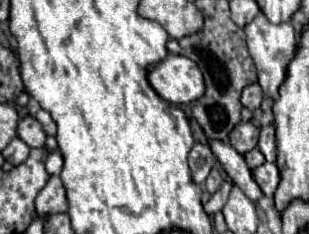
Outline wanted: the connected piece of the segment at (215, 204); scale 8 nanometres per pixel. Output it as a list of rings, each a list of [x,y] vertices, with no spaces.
[[[223,181],[223,185],[219,187],[219,191],[215,191],[215,193],[211,195],[211,199],[205,203],[205,211],[207,211],[209,215],[213,215],[213,213],[217,213],[217,211],[223,209],[223,205],[225,205],[225,201],[227,201],[227,197],[229,197],[231,187],[233,187],[231,181]]]

